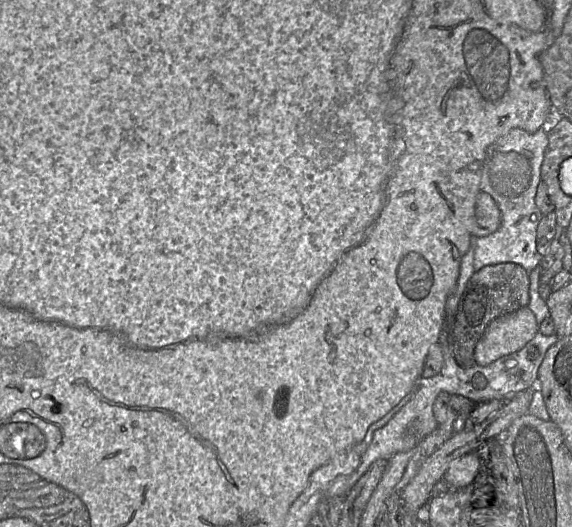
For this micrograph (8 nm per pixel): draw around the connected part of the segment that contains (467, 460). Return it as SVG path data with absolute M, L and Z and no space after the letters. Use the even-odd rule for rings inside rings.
M470 452L453 460L443 479L451 486L451 489L460 489L470 485L485 472L485 461L475 452Z

